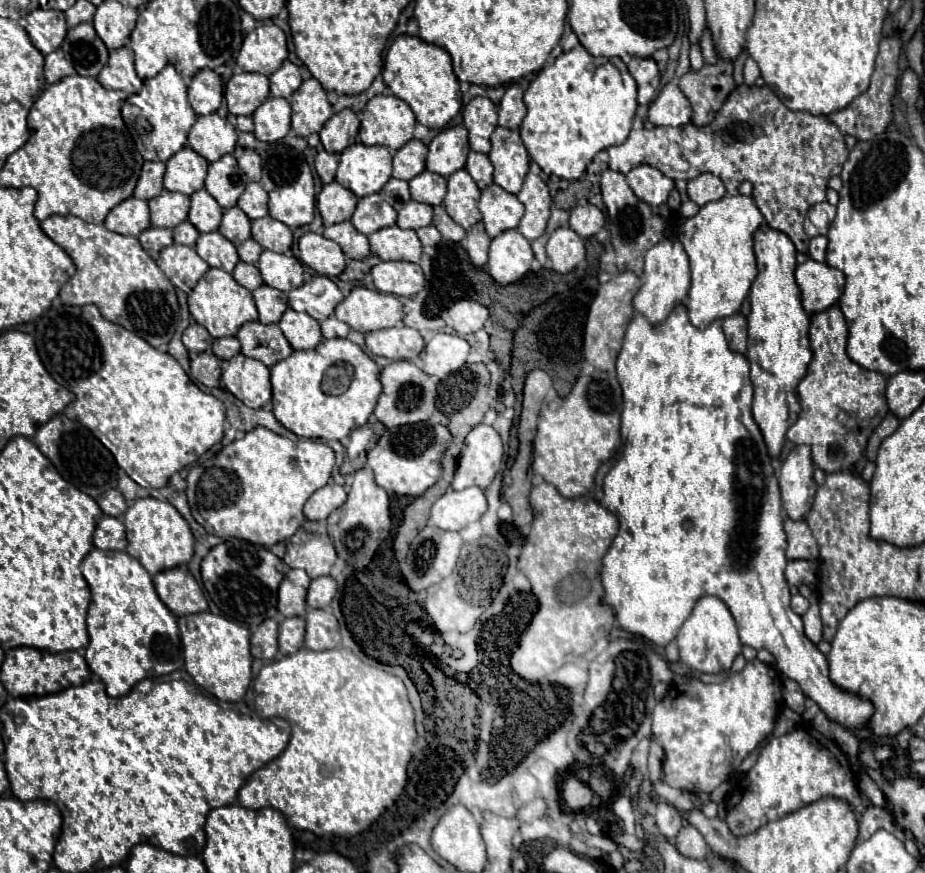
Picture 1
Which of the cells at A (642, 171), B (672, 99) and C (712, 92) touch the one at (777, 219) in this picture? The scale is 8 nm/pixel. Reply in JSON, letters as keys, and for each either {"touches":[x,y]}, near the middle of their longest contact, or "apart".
{"A":{"touches":[654,167]},"B":{"touches":[668,125]},"C":{"touches":[719,109]}}

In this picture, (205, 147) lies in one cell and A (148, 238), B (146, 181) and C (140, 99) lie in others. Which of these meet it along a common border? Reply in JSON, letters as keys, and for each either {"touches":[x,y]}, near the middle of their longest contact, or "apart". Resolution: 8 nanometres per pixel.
{"A":"apart","B":"apart","C":{"touches":[189,129]}}

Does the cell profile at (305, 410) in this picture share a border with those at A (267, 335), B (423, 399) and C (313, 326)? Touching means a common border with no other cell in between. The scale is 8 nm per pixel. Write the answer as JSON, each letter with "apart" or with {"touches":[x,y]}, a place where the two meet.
{"A":{"touches":[281,360]},"B":{"touches":[379,395]},"C":{"touches":[308,348]}}

